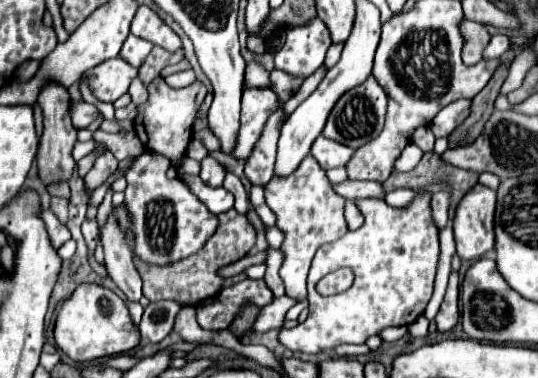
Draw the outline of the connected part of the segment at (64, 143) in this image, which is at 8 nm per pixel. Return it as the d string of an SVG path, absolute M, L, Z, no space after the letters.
M45 81L45 85L41 87L41 93L37 97L39 107L43 109L43 137L41 137L41 147L39 147L39 155L37 155L37 163L39 163L39 177L41 181L53 183L53 181L61 181L61 179L69 179L75 161L73 161L73 145L77 143L77 131L73 129L73 123L69 121L69 105L71 105L71 95L67 91L67 87L63 87L61 83L55 81Z

